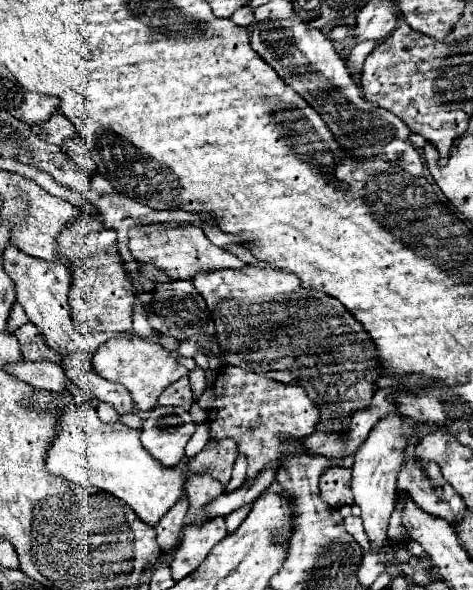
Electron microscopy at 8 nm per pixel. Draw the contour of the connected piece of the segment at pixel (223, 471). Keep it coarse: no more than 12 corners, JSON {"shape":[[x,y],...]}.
{"shape":[[232,439],[204,447],[188,463],[228,485],[236,455]]}

